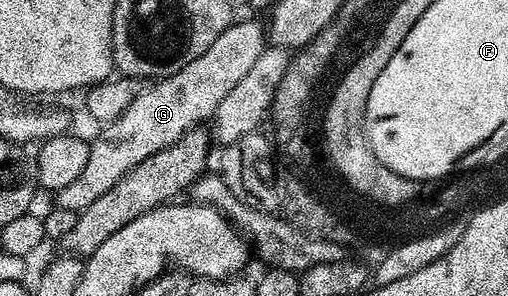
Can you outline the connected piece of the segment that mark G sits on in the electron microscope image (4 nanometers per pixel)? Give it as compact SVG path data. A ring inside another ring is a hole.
M235 21L192 64L184 64L180 72L167 78L151 81L132 100L128 112L116 120L105 123L102 130L90 142L88 164L80 171L80 176L68 184L68 188L60 188L56 192L58 206L62 210L77 212L88 208L99 196L104 196L120 176L124 176L140 160L148 160L148 156L156 156L164 148L176 144L180 136L189 130L201 127L213 119L216 108L228 92L232 92L241 78L252 69L252 63L260 57L268 45L268 30L258 22Z

